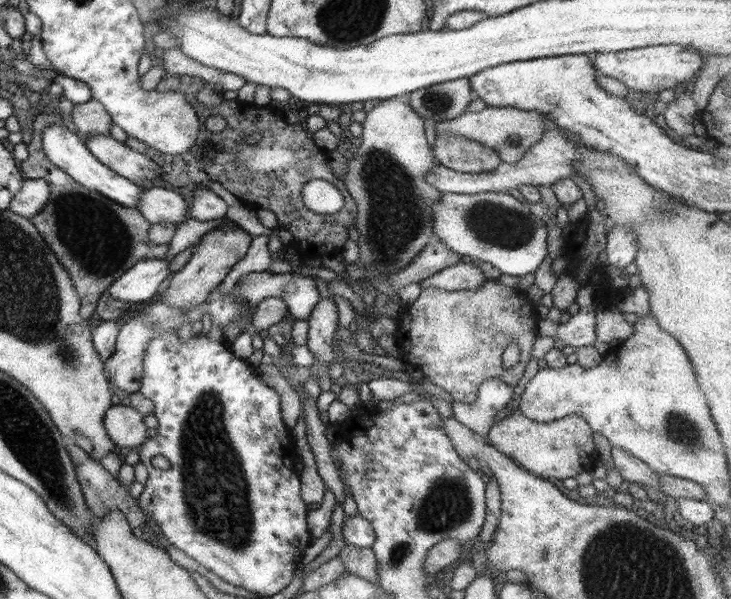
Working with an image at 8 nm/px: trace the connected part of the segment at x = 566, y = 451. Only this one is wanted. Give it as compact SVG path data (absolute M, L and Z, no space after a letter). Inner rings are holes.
M516 409L491 426L487 439L496 450L528 473L543 479L563 481L565 478L576 478L584 472L590 473L599 466L593 433L586 419L577 414L544 423L534 422Z

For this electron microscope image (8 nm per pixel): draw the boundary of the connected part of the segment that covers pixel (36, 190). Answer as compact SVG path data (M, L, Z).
M22 179L21 189L10 201L9 209L24 218L36 216L49 199L50 187L45 180Z

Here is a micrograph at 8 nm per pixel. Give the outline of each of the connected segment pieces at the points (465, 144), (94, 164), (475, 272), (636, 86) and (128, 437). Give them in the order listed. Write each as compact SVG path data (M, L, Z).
M452 135L436 136L433 154L439 164L459 173L492 172L501 163L495 150Z
M50 123L48 128L44 128L44 132L38 135L41 145L44 149L46 158L60 170L69 174L78 184L82 184L88 190L96 190L98 194L102 194L116 202L116 204L137 209L137 200L143 191L138 184L134 184L127 178L116 174L111 168L104 166L88 149L85 142L82 142L82 136L70 132L63 126L52 126Z
M458 262L433 274L430 278L425 278L420 282L420 288L426 290L431 286L448 291L475 289L486 280L477 262Z
M656 45L620 52L601 52L590 54L596 76L608 76L623 82L632 94L646 92L659 93L666 88L674 88L684 82L698 78L703 67L702 57L680 45Z
M112 406L104 413L103 423L106 434L115 446L135 449L144 444L147 437L144 415L130 406Z

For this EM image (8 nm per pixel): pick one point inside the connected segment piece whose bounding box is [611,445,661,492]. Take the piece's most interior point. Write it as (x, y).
(632, 469)

